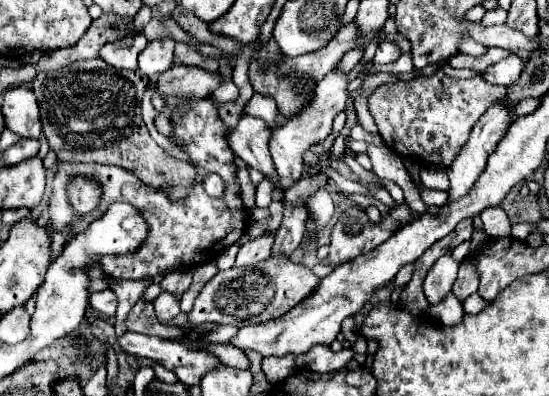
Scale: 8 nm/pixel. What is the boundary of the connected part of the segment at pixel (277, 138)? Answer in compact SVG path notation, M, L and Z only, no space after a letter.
M332 69L324 79L320 79L316 83L312 103L308 107L304 107L304 111L300 115L296 115L294 119L290 119L284 127L272 131L272 145L268 145L268 147L270 147L272 159L274 159L276 171L280 175L282 191L292 187L300 179L300 175L304 171L304 153L312 147L312 143L320 143L322 139L326 139L330 135L334 117L340 111L344 111L346 99L348 99L348 75L340 73L340 69Z

